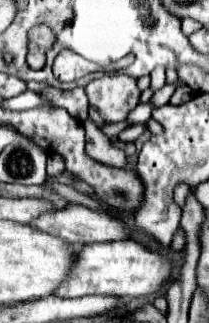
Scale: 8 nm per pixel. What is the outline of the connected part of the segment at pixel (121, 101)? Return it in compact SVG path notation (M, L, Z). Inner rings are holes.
M104 75L88 83L90 107L98 109L104 121L124 121L126 115L138 105L140 89L134 77Z

